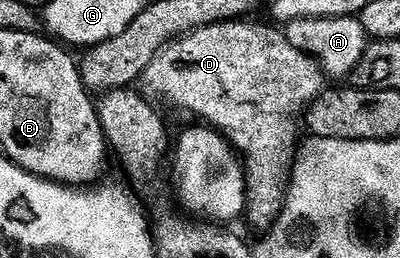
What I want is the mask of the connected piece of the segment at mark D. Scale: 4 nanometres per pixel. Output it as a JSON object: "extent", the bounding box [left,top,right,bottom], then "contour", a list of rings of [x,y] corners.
{"extent":[138,20,326,236],"contour":[[[256,20],[210,24],[174,39],[156,53],[154,60],[150,60],[138,86],[149,100],[169,102],[180,110],[197,114],[200,117],[197,119],[221,131],[239,151],[248,179],[246,219],[257,230],[257,235],[263,236],[271,230],[284,207],[288,186],[292,183],[292,166],[298,153],[296,137],[300,130],[302,134],[301,118],[308,105],[324,93],[326,75],[315,58],[294,48],[294,44],[286,40],[283,29],[272,24],[259,26],[252,21]]]}

